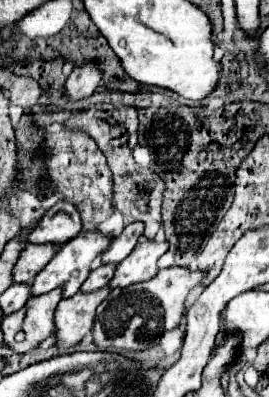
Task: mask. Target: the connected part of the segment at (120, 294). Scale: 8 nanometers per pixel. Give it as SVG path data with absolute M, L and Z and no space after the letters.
M166 268L160 270L152 280L138 282L126 288L114 288L108 298L98 306L96 322L92 328L94 344L98 350L146 350L158 344L160 336L166 330L172 330L180 324L184 314L184 302L190 290L198 288L204 278L204 272L190 272L188 268Z

